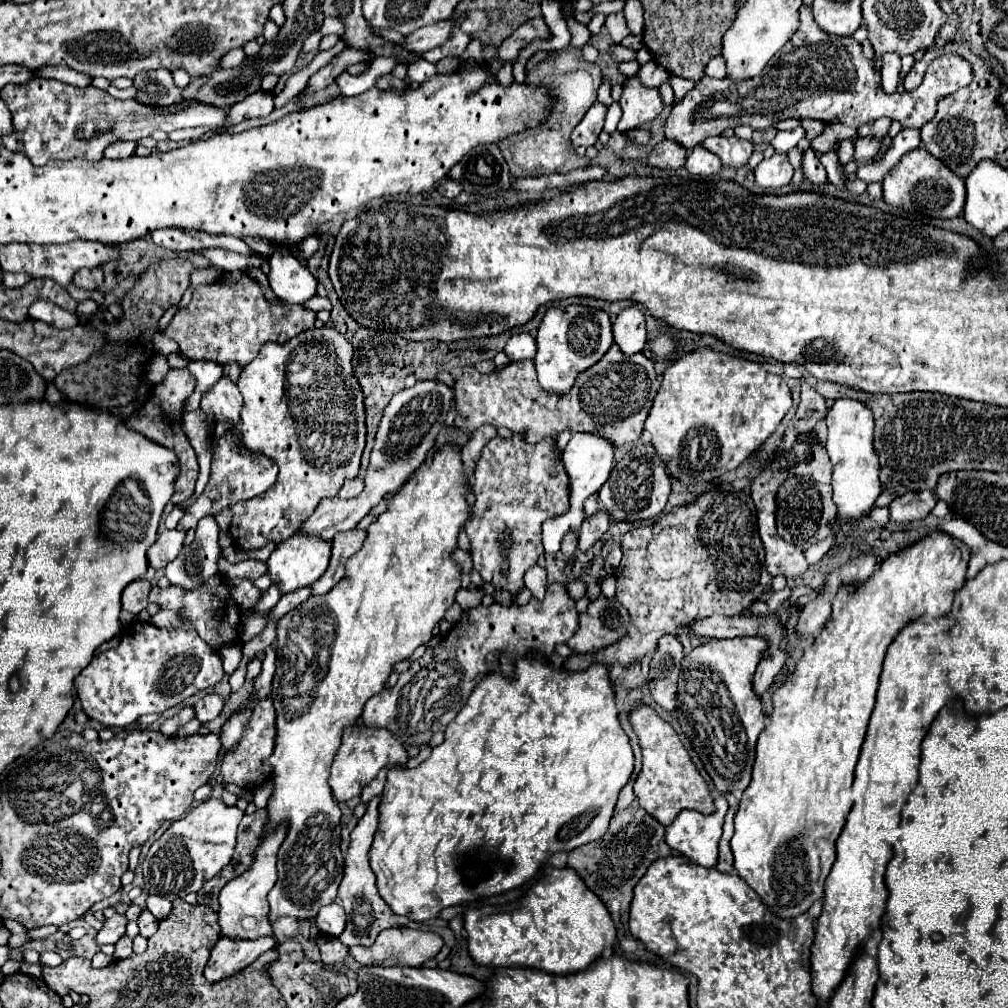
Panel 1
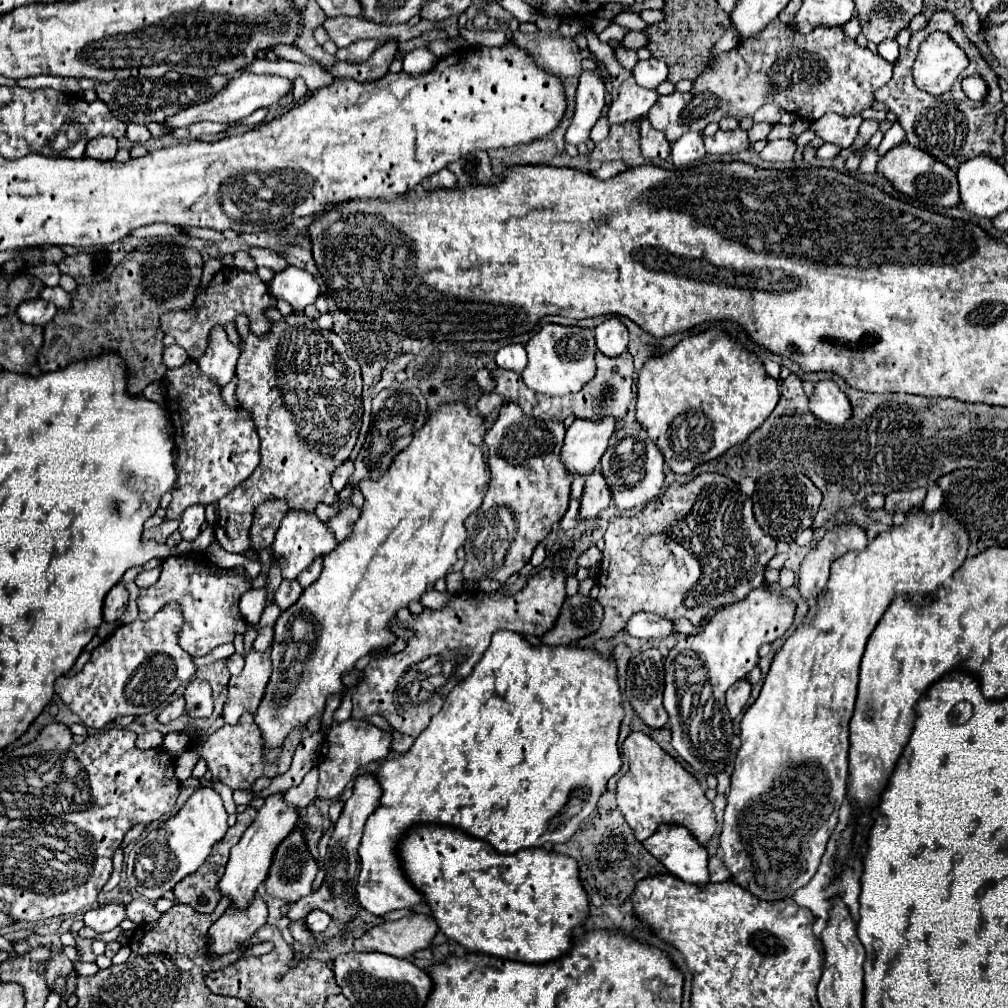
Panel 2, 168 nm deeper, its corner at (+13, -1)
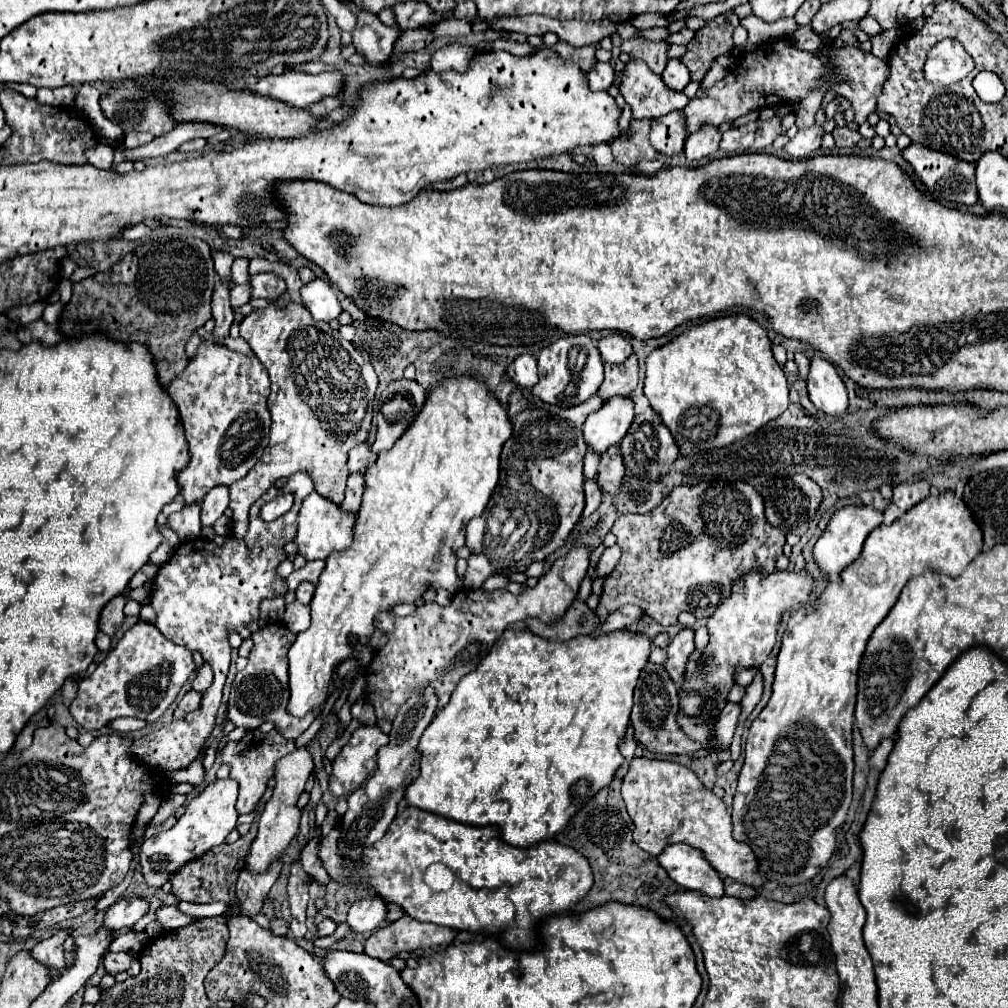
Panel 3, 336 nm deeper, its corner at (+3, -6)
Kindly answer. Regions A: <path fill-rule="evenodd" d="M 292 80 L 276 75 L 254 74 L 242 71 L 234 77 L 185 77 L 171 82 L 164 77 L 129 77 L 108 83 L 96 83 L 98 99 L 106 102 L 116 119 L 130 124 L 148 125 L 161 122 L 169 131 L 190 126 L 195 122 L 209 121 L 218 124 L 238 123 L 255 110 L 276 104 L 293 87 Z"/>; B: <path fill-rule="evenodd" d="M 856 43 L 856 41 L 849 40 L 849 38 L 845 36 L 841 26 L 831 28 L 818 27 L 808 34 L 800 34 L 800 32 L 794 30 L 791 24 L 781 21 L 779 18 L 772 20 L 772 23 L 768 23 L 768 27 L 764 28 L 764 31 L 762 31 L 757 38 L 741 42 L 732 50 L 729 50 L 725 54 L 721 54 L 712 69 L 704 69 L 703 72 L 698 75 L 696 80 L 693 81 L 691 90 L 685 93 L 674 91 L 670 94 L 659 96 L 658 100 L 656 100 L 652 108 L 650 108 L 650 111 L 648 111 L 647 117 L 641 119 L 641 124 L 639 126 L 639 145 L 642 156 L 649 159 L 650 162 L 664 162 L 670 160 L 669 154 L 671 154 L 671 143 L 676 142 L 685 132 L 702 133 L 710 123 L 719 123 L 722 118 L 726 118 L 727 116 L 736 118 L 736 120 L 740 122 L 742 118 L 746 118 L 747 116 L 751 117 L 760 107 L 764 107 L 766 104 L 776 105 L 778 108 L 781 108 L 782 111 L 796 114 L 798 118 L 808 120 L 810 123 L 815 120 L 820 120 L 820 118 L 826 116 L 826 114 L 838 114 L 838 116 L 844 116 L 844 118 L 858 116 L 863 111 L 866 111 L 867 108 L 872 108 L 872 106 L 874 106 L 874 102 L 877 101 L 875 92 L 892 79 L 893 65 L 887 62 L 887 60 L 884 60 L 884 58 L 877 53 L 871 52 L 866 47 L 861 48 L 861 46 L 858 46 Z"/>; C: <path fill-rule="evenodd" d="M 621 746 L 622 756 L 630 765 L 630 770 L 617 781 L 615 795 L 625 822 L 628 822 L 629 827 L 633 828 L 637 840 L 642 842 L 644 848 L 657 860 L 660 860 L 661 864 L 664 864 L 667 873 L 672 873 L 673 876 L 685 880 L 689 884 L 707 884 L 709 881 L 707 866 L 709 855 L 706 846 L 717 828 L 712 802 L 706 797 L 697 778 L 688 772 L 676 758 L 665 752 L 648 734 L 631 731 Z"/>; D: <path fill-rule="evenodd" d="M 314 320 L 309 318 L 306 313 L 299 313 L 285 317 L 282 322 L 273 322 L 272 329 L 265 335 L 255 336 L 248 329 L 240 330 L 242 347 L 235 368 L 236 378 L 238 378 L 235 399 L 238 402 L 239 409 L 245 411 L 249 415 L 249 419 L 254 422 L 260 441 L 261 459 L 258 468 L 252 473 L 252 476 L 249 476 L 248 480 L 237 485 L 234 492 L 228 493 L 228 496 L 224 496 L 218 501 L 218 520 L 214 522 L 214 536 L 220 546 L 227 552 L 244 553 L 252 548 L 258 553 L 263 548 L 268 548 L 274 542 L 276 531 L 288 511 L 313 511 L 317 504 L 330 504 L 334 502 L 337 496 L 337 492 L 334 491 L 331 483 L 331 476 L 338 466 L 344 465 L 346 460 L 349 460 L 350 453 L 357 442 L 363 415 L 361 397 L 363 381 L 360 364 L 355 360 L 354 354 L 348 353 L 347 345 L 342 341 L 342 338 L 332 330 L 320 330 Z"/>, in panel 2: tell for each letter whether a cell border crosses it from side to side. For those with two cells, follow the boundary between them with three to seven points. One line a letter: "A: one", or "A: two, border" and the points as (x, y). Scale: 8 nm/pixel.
A: two, border (230, 78), (210, 99), (180, 109), (173, 115), (168, 116), (163, 123)
B: two, border (647, 117), (646, 119), (649, 123), (671, 142)
C: two, border (642, 842), (662, 823), (668, 822), (683, 825), (705, 847)
D: two, border (289, 510), (279, 499), (260, 503), (252, 512), (252, 547)

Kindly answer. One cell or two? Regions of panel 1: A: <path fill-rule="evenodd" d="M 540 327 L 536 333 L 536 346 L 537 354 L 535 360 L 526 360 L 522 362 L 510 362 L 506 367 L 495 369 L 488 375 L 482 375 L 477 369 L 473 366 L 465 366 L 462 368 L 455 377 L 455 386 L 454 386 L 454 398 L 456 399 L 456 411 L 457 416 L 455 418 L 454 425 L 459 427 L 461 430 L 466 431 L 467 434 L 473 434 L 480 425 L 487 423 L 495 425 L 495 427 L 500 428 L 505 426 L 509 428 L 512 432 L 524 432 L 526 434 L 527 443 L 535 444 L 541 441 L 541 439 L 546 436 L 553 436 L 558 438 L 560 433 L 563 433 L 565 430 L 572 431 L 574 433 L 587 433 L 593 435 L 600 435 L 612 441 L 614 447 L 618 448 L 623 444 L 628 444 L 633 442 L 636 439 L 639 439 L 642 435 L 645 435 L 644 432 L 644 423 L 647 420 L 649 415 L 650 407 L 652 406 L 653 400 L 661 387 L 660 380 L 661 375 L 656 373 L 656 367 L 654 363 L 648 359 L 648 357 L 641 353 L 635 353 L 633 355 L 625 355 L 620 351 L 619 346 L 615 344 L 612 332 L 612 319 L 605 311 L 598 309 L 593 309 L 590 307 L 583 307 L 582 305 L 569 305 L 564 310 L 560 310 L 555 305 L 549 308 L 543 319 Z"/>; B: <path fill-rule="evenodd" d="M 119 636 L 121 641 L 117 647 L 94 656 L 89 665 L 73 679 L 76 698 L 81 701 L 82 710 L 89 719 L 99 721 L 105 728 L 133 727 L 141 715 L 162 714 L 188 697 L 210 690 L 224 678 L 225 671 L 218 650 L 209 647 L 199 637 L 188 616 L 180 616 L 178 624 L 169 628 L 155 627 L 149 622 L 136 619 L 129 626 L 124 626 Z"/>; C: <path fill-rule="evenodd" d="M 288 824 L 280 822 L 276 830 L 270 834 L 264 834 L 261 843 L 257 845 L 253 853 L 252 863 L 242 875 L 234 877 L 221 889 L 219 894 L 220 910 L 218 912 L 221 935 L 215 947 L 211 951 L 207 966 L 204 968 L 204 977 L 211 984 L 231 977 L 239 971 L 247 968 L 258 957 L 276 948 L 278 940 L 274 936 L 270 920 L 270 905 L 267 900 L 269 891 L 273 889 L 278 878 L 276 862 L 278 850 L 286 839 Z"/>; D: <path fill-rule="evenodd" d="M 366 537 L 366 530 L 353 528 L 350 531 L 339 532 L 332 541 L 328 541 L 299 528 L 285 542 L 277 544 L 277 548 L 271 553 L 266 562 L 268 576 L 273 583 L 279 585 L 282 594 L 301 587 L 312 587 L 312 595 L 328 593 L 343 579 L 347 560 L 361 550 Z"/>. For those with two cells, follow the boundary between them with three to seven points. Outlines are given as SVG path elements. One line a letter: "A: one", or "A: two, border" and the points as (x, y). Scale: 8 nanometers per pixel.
A: two, border (613, 341), (604, 354), (565, 394), (549, 392), (539, 385), (534, 360)
B: one
C: two, border (222, 936), (227, 935), (231, 938), (273, 936)
D: two, border (332, 541), (331, 554), (326, 569), (309, 586)

